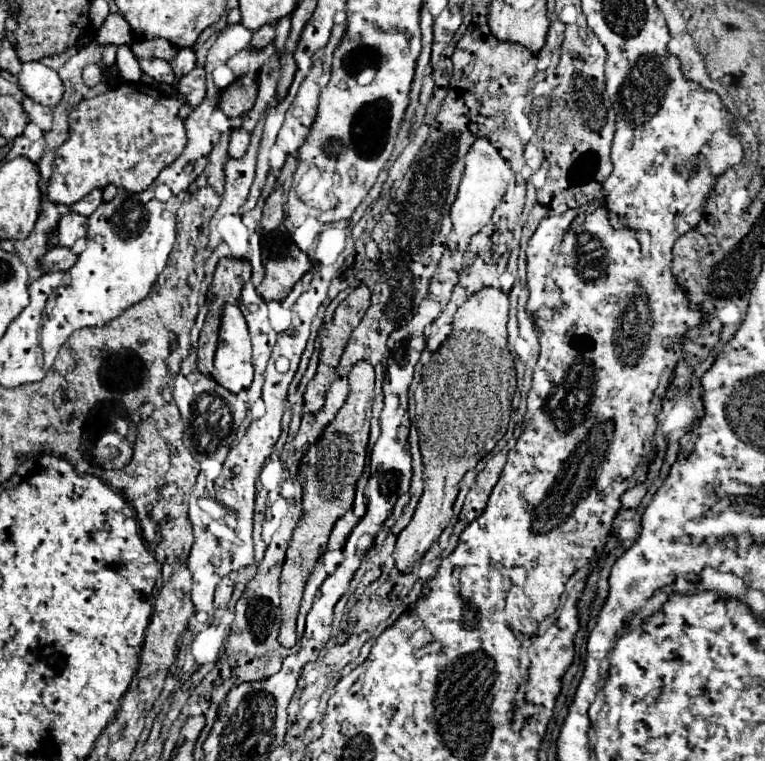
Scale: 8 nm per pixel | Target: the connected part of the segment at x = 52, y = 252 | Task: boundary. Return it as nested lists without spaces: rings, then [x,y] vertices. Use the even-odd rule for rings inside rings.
[[[53,247],[39,259],[39,269],[49,271],[67,271],[77,261],[77,255],[67,247]]]

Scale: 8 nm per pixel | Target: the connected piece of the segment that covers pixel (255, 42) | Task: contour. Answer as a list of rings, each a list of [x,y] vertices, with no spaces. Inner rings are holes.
[[[265,25],[265,27],[261,27],[259,31],[255,31],[255,35],[253,35],[253,39],[251,39],[251,47],[253,49],[263,49],[263,47],[267,47],[271,41],[275,39],[275,27],[273,25]]]

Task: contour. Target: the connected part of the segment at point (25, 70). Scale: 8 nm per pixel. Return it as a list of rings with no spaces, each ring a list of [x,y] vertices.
[[[41,61],[23,63],[17,85],[21,89],[21,95],[27,95],[47,107],[55,107],[65,93],[63,81],[59,79],[57,71],[45,67]]]

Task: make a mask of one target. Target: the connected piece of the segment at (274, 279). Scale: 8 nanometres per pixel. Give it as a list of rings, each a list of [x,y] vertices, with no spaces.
[[[299,250],[296,257],[269,259],[265,265],[265,276],[259,285],[259,295],[265,301],[283,301],[293,285],[311,269],[306,253]]]

